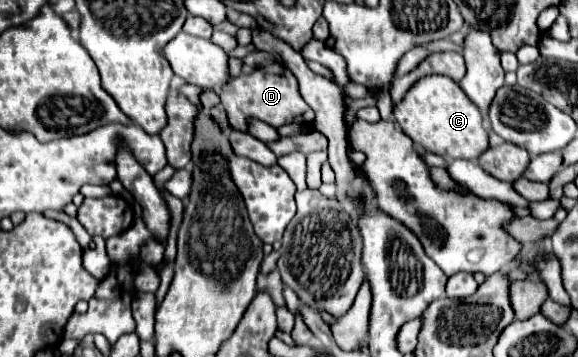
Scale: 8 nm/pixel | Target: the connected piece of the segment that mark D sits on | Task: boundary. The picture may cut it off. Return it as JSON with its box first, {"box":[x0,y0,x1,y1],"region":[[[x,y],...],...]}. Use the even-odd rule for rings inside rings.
{"box":[220,64,314,131],"region":[[[279,64],[260,67],[258,70],[256,68],[250,75],[240,75],[232,79],[230,87],[224,87],[220,91],[220,97],[222,97],[220,101],[226,113],[226,119],[230,127],[236,131],[248,131],[250,119],[264,121],[272,125],[274,129],[286,123],[310,125],[314,121],[314,111],[310,111],[306,101],[302,101],[302,97],[298,95],[298,83],[294,75],[289,69],[282,68],[282,65],[279,66]]]}

